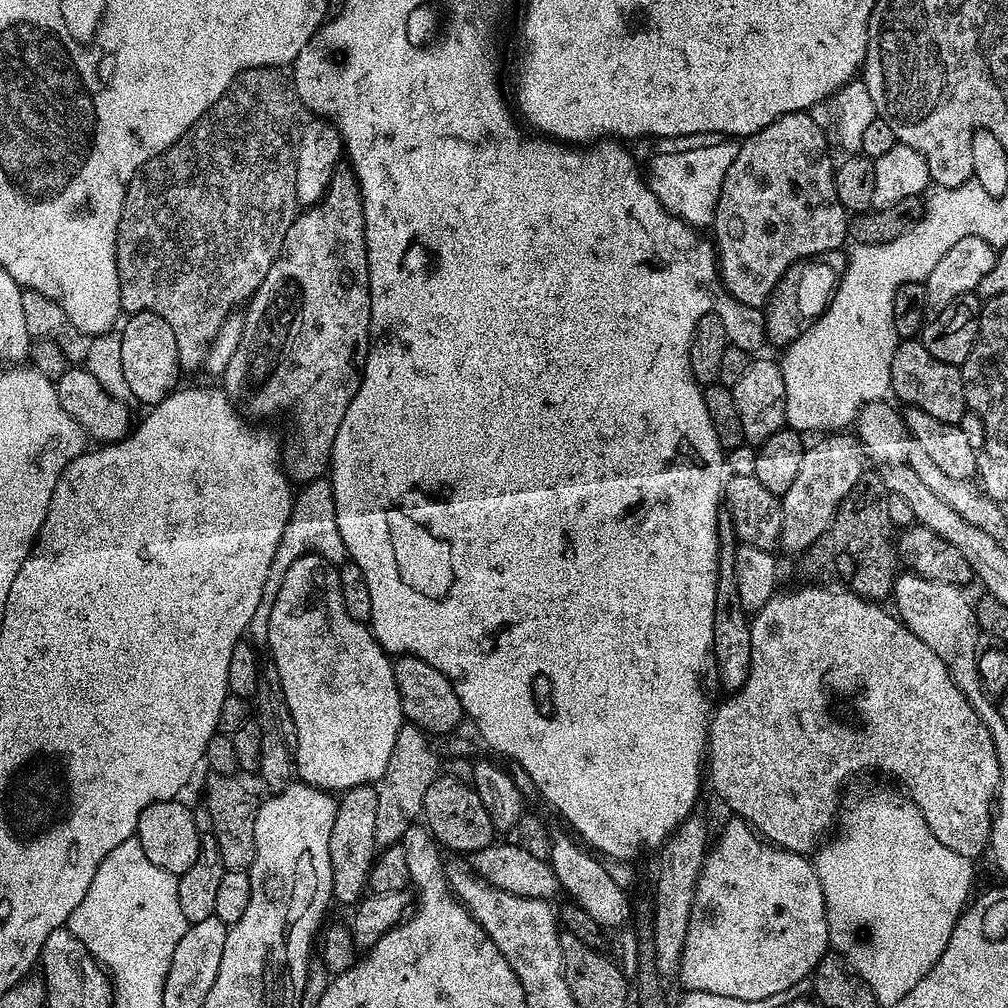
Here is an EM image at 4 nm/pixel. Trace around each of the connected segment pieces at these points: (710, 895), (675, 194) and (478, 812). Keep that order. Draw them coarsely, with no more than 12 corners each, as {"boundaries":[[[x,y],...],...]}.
{"boundaries":[[[729,821],[700,868],[688,990],[784,996],[829,955],[801,853]],[[740,144],[653,155],[649,188],[692,227],[711,225]],[[440,774],[422,816],[436,843],[471,854],[494,843],[482,798]]]}

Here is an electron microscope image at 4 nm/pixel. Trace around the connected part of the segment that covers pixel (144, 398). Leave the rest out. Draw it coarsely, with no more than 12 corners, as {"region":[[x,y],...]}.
{"region":[[133,312],[119,333],[131,399],[158,406],[182,376],[170,322]]}

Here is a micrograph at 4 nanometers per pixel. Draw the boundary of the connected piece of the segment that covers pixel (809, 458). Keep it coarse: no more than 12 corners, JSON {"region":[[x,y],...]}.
{"region":[[805,447],[782,498],[781,549],[808,549],[863,481],[866,448]]}

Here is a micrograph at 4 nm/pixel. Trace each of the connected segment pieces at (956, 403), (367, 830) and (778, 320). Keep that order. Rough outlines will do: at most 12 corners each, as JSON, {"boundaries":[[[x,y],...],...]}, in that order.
{"boundaries":[[[916,338],[897,343],[892,392],[942,422],[966,413],[957,365]],[[349,788],[330,830],[332,900],[368,888],[377,789]],[[800,260],[778,282],[764,334],[787,346],[828,309],[838,268]]]}

